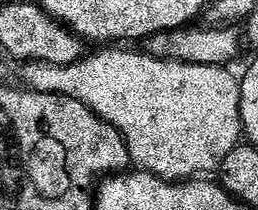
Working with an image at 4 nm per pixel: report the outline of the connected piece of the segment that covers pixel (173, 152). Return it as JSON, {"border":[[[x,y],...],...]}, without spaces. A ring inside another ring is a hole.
{"border":[[[102,48],[99,54],[87,53],[76,64],[57,66],[27,62],[21,67],[27,87],[38,94],[63,94],[80,100],[96,116],[116,128],[126,141],[130,161],[139,171],[154,174],[167,182],[184,182],[199,176],[210,176],[221,166],[224,156],[240,145],[242,128],[242,87],[224,66],[165,62],[145,52],[133,54],[126,48]]]}

